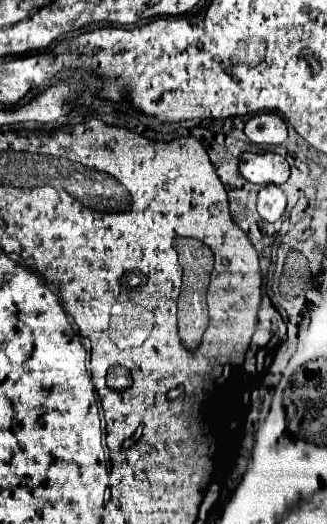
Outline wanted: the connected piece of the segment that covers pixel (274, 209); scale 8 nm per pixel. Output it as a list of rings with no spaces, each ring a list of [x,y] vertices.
[[[277,185],[261,187],[261,191],[257,195],[257,213],[265,221],[273,223],[273,221],[281,219],[283,211],[285,211],[285,205],[287,205],[285,195],[283,195],[283,191]]]

